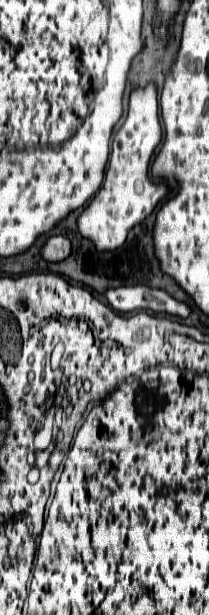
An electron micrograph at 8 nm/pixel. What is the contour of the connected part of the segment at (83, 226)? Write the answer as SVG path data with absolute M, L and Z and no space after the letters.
M146 85L144 89L134 89L130 93L128 117L112 141L106 179L104 179L100 191L96 193L96 197L78 217L78 229L80 229L82 237L92 239L96 249L100 249L100 251L118 249L126 241L128 231L134 225L142 223L144 217L148 217L154 211L154 207L160 203L160 199L168 193L166 185L154 183L148 175L150 157L162 139L156 97L158 95L156 95L154 85Z

